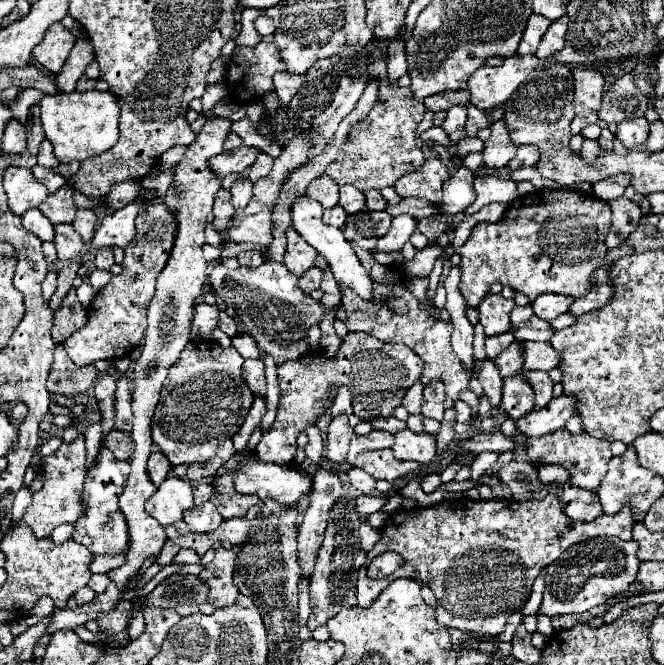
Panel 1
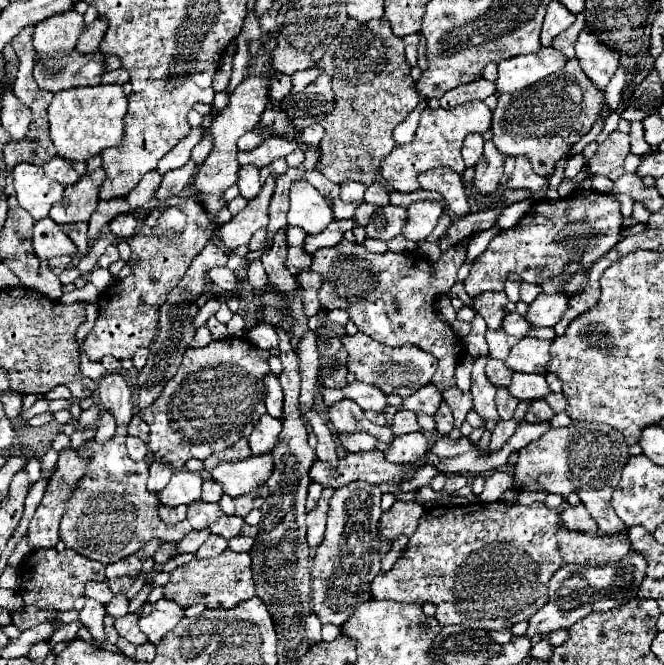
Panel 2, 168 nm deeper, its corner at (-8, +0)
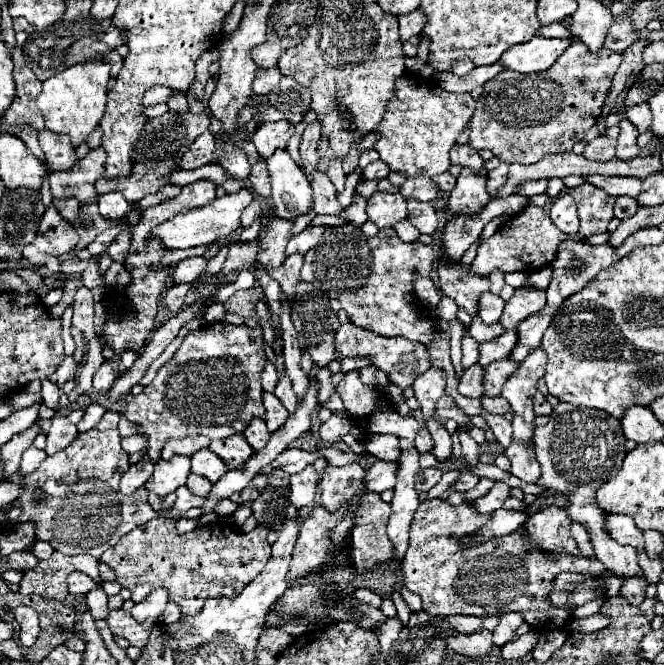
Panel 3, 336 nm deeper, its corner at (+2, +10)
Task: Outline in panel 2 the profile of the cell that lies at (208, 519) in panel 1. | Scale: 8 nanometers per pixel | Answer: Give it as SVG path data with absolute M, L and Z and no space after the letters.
M106 374L98 384L98 398L104 408L110 408L116 418L116 434L102 446L100 442L88 442L84 452L90 454L84 476L78 480L78 488L74 488L70 500L66 502L66 510L60 524L60 540L66 548L74 552L98 560L104 564L114 564L130 552L136 552L146 544L146 540L160 538L164 542L180 542L188 532L210 528L212 534L224 536L226 540L240 534L244 526L244 518L226 516L218 504L194 502L188 504L188 514L182 522L166 524L158 516L158 498L146 492L148 464L130 460L124 440L128 436L128 424L132 420L132 394L126 380L120 374Z

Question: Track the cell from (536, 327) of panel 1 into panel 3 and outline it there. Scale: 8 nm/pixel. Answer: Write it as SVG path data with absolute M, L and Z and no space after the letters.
M484 292L484 294L480 296L478 314L480 314L480 318L482 318L486 324L496 324L496 322L500 320L502 308L504 308L504 302L502 302L500 296L494 296L492 292Z

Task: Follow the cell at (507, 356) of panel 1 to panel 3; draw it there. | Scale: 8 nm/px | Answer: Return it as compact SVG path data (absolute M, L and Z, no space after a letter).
M472 364L470 368L464 370L458 386L460 394L470 396L470 398L480 398L484 394L484 366Z

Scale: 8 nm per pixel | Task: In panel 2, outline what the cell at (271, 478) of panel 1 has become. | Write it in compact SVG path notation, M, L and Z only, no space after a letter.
M272 454L250 456L250 460L220 462L210 472L210 478L218 482L228 496L236 498L264 484L270 478L270 468L272 468Z

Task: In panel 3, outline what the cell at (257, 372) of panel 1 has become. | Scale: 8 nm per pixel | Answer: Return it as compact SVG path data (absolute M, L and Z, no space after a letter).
M264 392L262 398L264 398L264 408L266 408L266 424L268 424L268 430L274 432L274 430L278 430L286 422L288 410L282 406L280 398L276 398L272 392Z

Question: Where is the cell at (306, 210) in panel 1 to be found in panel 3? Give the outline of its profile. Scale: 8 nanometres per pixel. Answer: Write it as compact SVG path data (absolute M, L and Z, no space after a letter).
M276 150L268 160L272 180L272 202L278 218L296 220L308 214L314 206L312 186L302 168L290 158L286 150Z

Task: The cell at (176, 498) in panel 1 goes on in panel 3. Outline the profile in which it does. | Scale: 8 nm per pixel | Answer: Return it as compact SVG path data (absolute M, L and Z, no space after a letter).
M174 456L172 460L160 458L160 462L154 464L154 476L144 484L146 490L158 496L176 492L180 486L186 484L186 478L190 474L188 462L190 458L184 458L184 456Z

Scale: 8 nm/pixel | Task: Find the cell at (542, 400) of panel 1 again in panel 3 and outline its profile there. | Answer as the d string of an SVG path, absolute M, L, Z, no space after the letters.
M500 360L500 362L492 362L490 366L486 366L486 374L484 374L484 394L486 396L498 396L500 390L504 388L504 382L520 368L520 362L512 362L512 360Z

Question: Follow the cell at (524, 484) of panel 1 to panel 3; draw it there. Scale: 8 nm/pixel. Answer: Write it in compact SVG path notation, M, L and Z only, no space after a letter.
M462 474L460 476L460 480L454 484L454 490L456 492L468 492L468 490L472 490L476 484L478 484L478 476L474 476L474 474Z

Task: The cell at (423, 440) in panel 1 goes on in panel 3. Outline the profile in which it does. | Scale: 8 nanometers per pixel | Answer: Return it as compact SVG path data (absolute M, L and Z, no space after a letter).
M372 434L366 438L364 448L368 454L384 462L392 462L400 456L400 442L392 434Z

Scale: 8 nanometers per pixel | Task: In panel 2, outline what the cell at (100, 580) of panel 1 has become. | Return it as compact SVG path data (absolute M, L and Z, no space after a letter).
M88 582L84 596L86 596L86 598L94 598L94 600L98 600L100 604L108 604L114 594L112 594L110 588L106 586L106 582Z

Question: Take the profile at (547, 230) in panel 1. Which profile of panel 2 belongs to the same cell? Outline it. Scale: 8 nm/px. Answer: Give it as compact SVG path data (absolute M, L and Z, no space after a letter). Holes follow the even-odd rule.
M576 190L560 202L534 202L532 210L514 228L498 234L488 244L486 252L476 258L472 272L464 280L464 288L470 296L478 296L488 290L504 290L508 274L518 274L522 282L544 284L546 280L562 274L570 260L580 260L582 270L564 284L564 294L574 296L574 292L582 288L582 276L586 276L590 264L616 246L620 240L620 228L620 202L594 190ZM572 214L582 214L582 222L572 224Z

